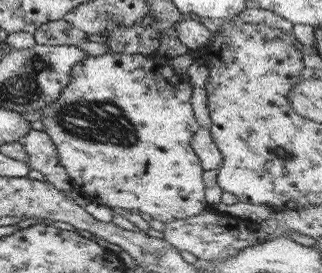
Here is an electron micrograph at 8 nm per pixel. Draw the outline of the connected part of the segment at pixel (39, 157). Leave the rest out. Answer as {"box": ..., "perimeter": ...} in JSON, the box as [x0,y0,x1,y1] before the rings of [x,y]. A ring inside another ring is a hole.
{"box":[18,129,73,191],"perimeter":[[[30,129],[18,141],[27,155],[27,165],[30,170],[39,171],[46,177],[47,182],[58,188],[59,191],[70,191],[73,186],[67,172],[57,161],[57,150],[53,142],[43,130]]]}

